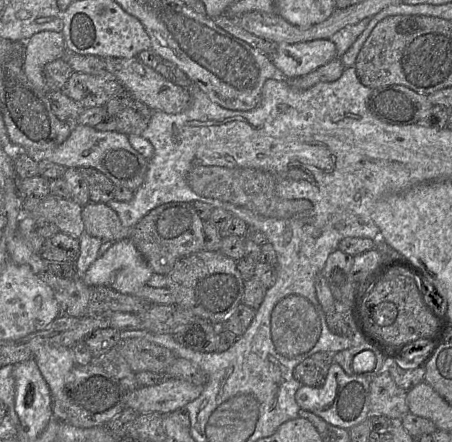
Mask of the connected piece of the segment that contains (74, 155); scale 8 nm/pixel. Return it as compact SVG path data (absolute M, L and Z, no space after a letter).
M73 124L69 137L55 149L16 151L16 154L18 152L25 152L36 162L49 160L65 168L94 168L104 174L115 186L126 187L133 192L143 183L148 165L148 161L130 145L125 134L118 131L98 131L94 127L80 124Z

